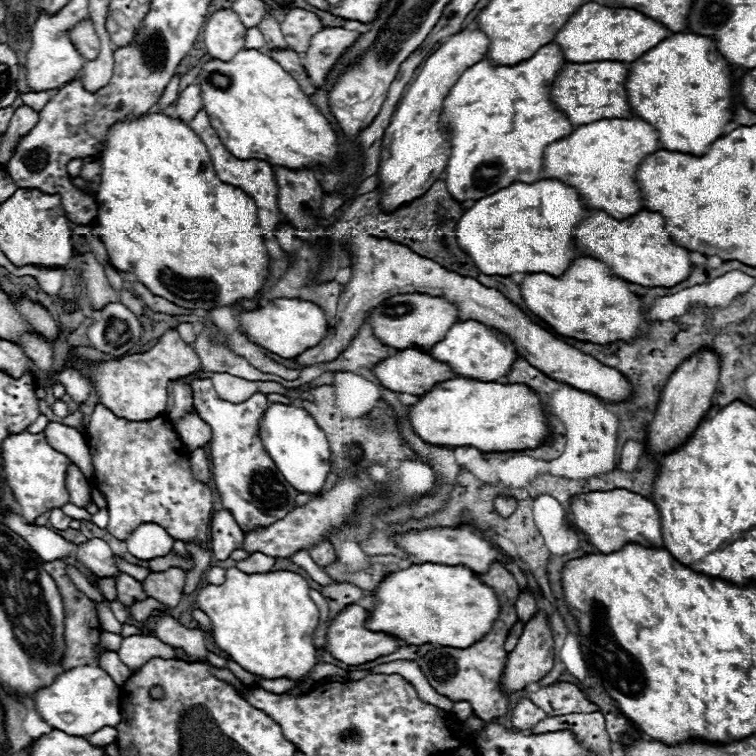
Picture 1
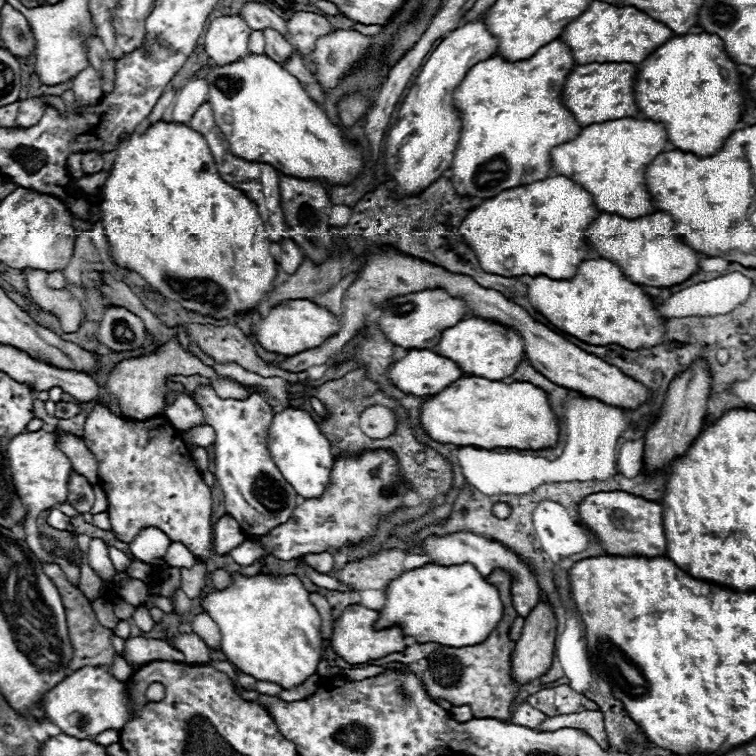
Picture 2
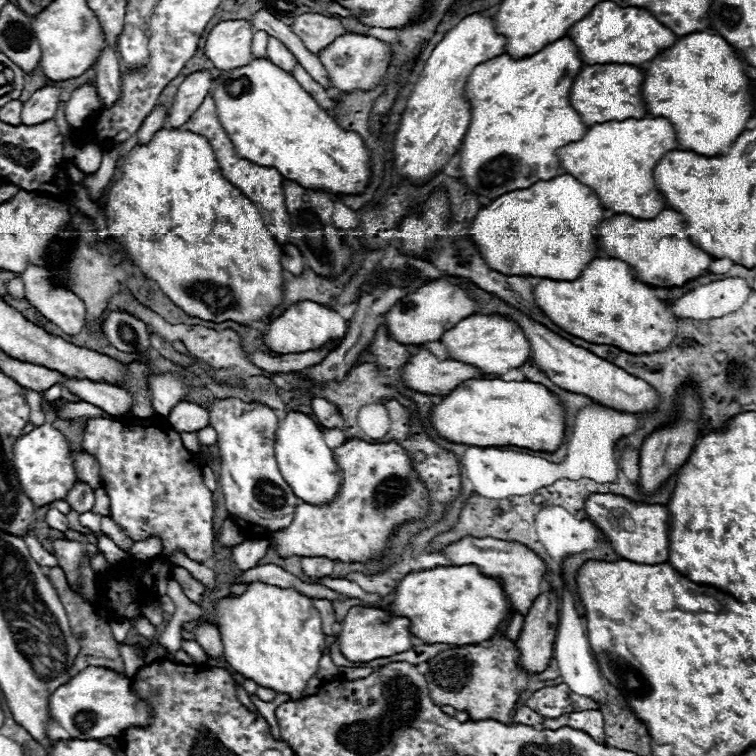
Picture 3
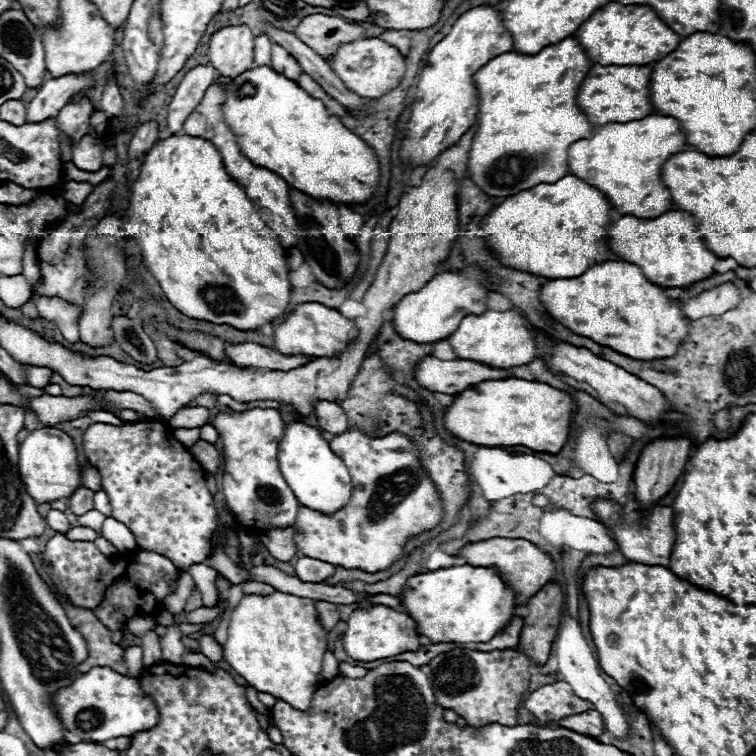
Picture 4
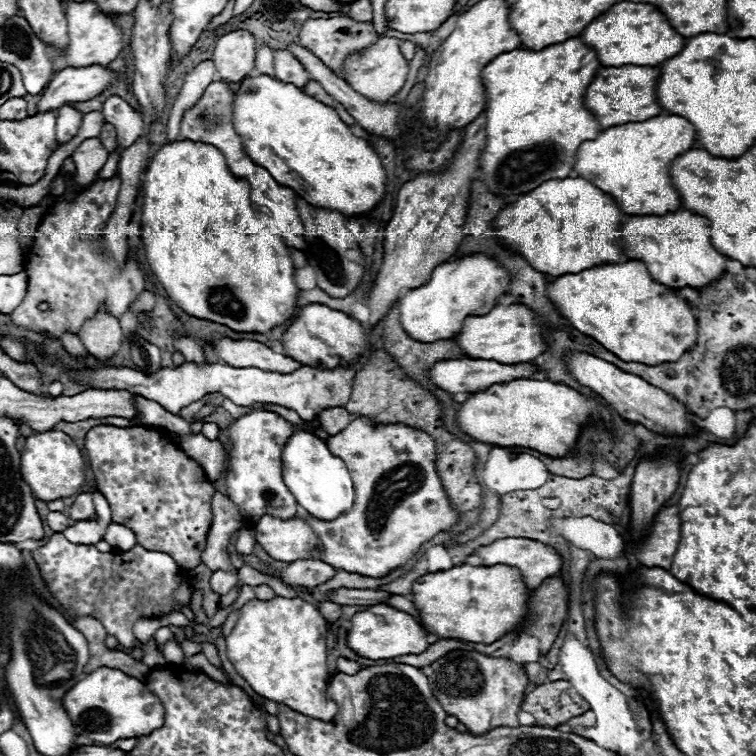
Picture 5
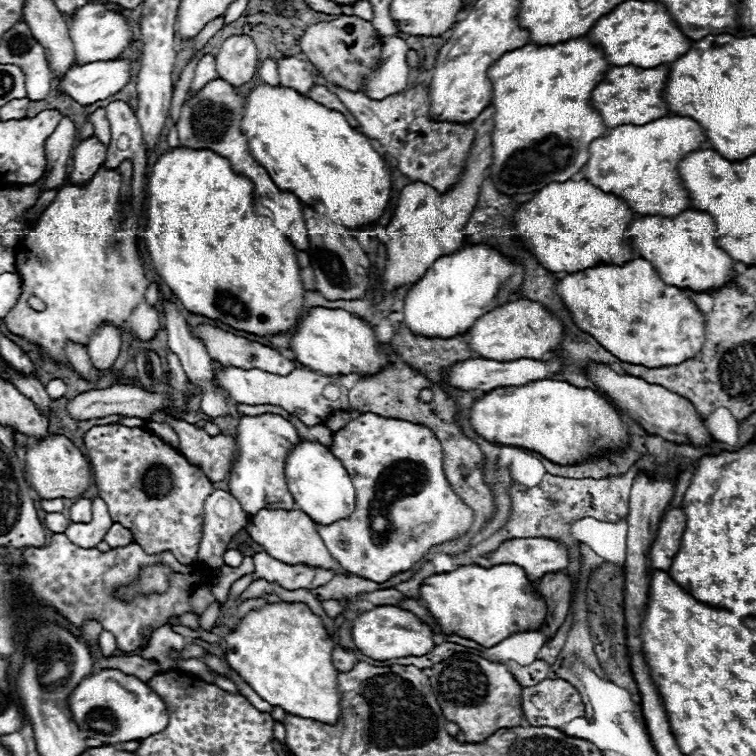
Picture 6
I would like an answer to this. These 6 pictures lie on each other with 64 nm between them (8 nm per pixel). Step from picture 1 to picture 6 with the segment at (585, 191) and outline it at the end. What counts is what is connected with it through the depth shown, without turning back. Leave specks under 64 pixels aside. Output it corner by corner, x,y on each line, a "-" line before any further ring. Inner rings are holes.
666,116
644,126
616,126
590,144
590,160
582,172
600,190
624,198
634,212
672,218
692,208
690,194
678,176
678,164
690,152
704,148
706,140
704,128
684,116

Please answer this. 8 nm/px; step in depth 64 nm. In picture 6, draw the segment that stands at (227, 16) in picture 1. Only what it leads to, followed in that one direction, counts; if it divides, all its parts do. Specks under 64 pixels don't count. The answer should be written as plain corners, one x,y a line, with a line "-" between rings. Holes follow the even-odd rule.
244,34
226,38
216,54
216,72
234,88
248,84
258,72
256,44

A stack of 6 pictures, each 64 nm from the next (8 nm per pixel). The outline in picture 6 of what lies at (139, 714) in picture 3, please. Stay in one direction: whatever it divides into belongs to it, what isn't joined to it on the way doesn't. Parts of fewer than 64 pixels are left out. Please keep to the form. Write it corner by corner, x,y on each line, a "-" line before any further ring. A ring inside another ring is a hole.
112,668
84,678
70,694
70,710
78,726
86,730
88,736
102,740
104,744
142,740
168,726
164,700
146,682

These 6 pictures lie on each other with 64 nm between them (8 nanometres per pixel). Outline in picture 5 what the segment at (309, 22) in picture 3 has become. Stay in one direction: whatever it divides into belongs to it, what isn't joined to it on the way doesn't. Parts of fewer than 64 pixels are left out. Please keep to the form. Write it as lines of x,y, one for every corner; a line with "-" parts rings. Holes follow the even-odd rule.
338,16
338,18
318,18
318,20
308,20
302,30
300,30
300,44
310,50
324,66
328,66
336,76
344,78
344,60
352,52
362,52
368,46
372,46
378,40
378,34
374,32
374,26
370,22
358,22
348,16

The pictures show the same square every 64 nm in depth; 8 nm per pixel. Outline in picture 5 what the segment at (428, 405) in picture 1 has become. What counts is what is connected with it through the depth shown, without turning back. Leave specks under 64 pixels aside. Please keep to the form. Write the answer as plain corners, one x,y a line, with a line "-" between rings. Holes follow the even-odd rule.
514,380
508,384
494,384
494,386
486,388
484,392
472,394
462,404
462,410
458,412
458,424
460,424
462,432
466,432
468,436
472,436
480,442
486,442
486,444
496,444
496,446
532,448
550,458
564,458
566,454
570,454
578,442
582,426
590,418
602,420
606,424
606,428
612,428
612,414
600,402
576,392
574,388
570,388
566,384
550,382
550,380

